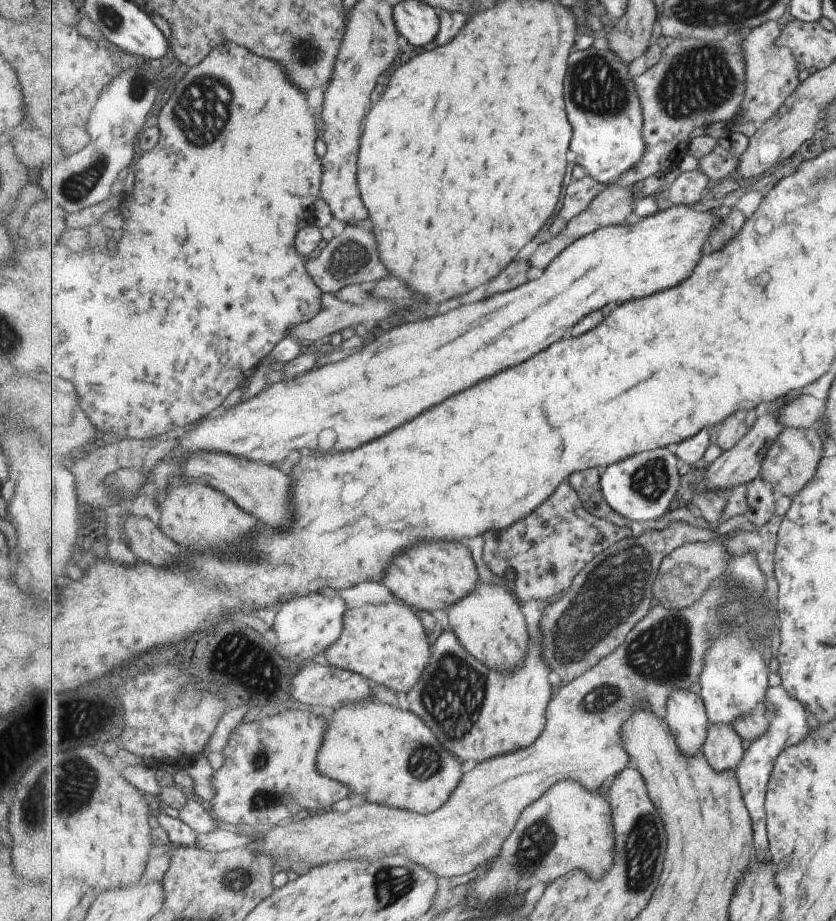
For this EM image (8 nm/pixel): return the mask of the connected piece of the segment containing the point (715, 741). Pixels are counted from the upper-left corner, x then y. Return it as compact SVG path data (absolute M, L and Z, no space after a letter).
M712 724L709 727L708 741L704 746L705 758L709 759L717 772L736 772L737 766L745 758L743 737L737 734L734 726Z

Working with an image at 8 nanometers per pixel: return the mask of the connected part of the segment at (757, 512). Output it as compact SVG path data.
M759 476L747 486L747 508L744 516L749 522L761 528L775 516L778 496Z

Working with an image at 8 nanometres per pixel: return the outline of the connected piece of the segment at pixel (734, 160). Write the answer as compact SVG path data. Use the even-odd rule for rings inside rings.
M727 134L718 139L718 145L704 157L699 159L699 169L709 176L713 183L717 183L733 175L739 168L741 156L748 148L750 139L744 135L733 136Z

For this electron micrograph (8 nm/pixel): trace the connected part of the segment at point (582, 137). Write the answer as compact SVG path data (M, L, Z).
M589 47L575 52L569 60L569 78L567 94L565 94L566 110L569 122L573 127L573 138L571 149L576 153L576 162L585 169L586 173L592 175L600 186L618 182L623 174L635 168L645 156L648 142L644 135L644 110L641 110L641 99L637 94L637 88L633 84L634 78L629 74L627 64L609 49L595 49Z

